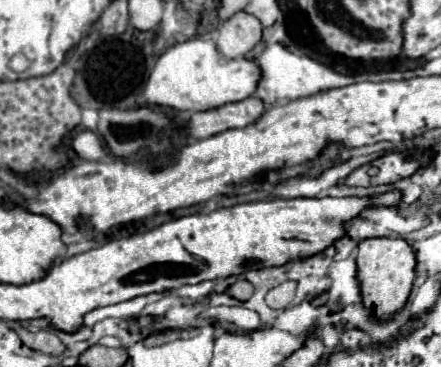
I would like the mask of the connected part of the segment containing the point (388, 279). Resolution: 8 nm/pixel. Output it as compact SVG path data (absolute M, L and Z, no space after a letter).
M370 238L362 240L356 250L356 266L358 266L358 284L362 292L362 304L372 310L376 320L388 320L396 314L408 300L412 282L416 276L416 254L402 238Z

